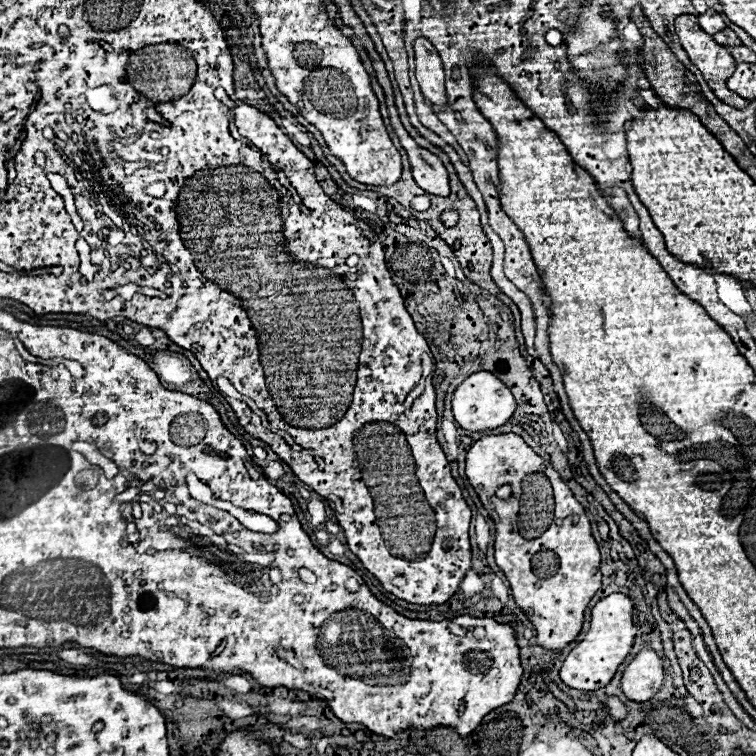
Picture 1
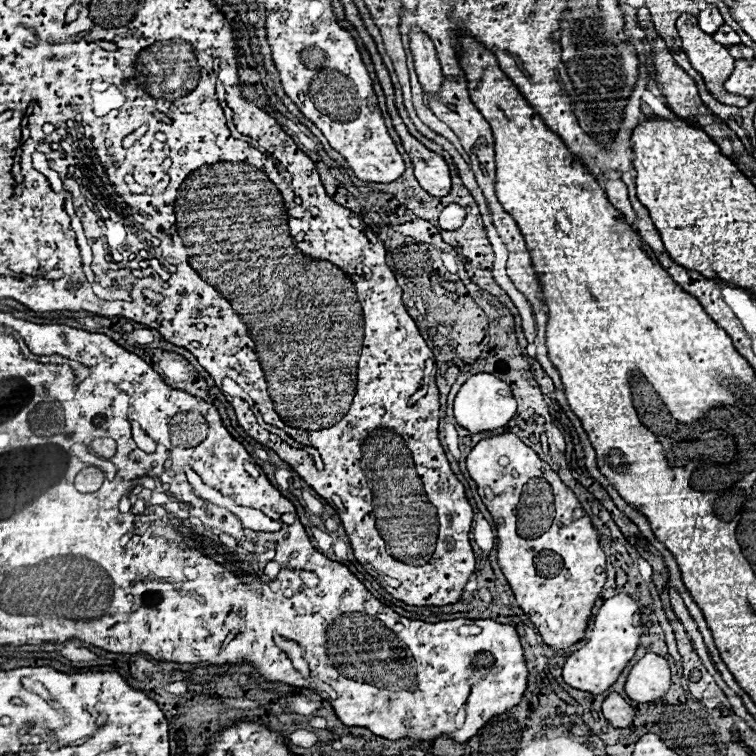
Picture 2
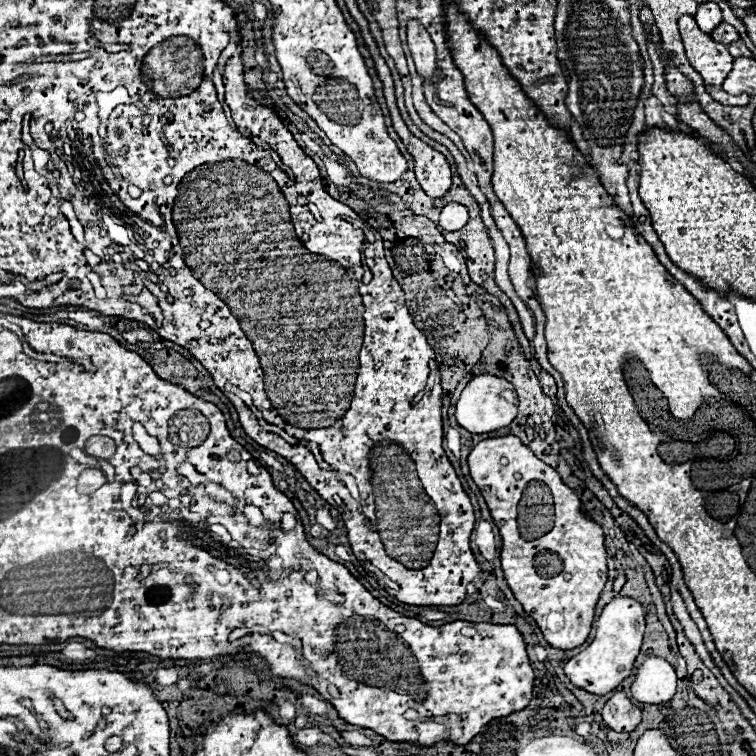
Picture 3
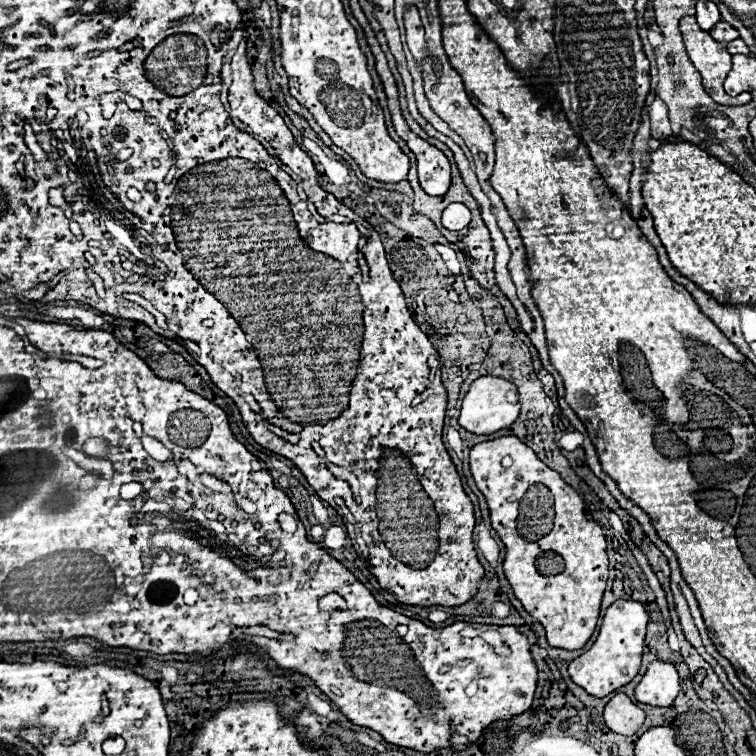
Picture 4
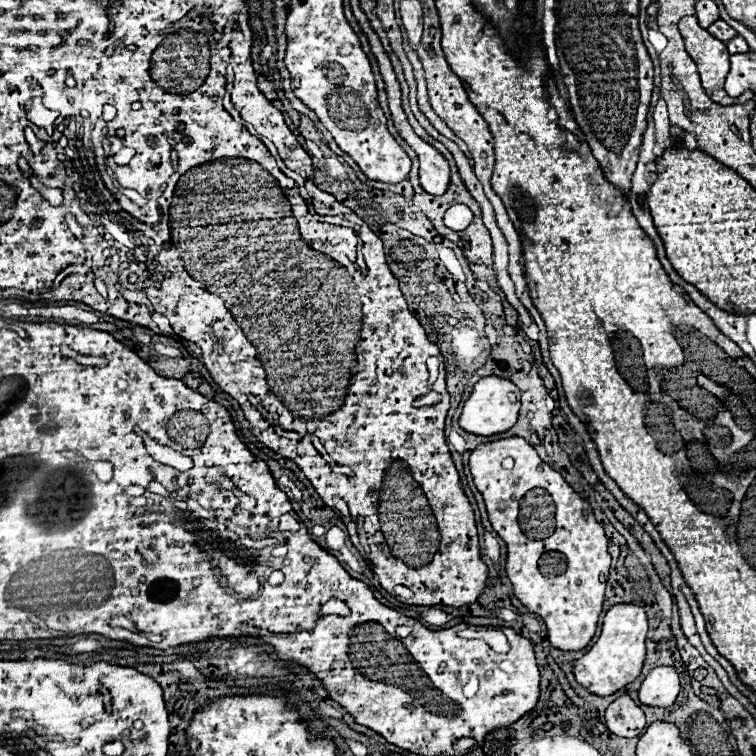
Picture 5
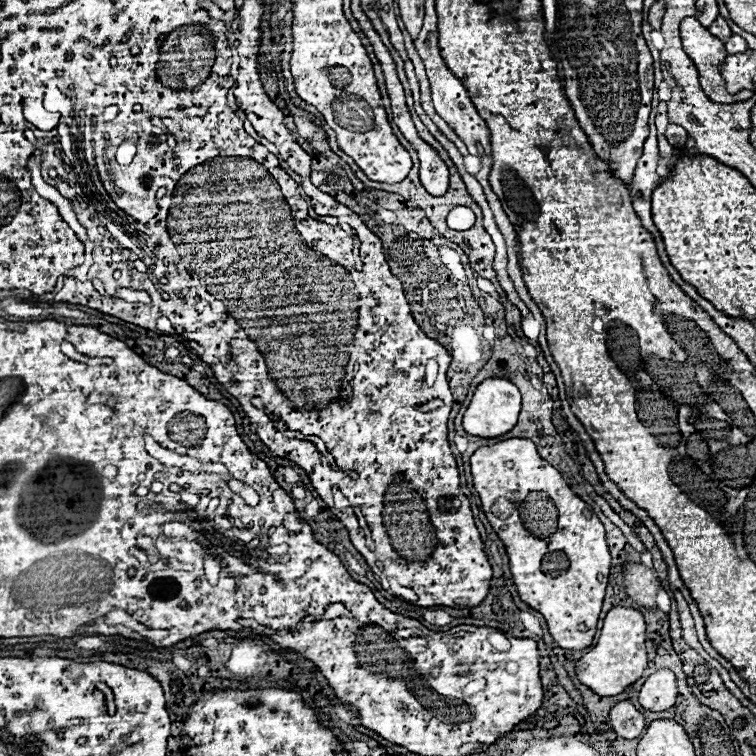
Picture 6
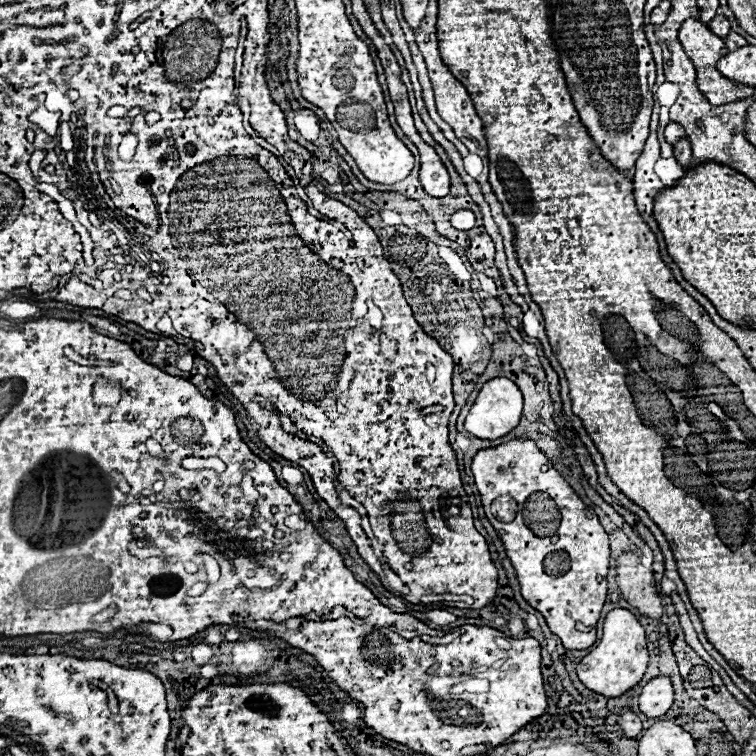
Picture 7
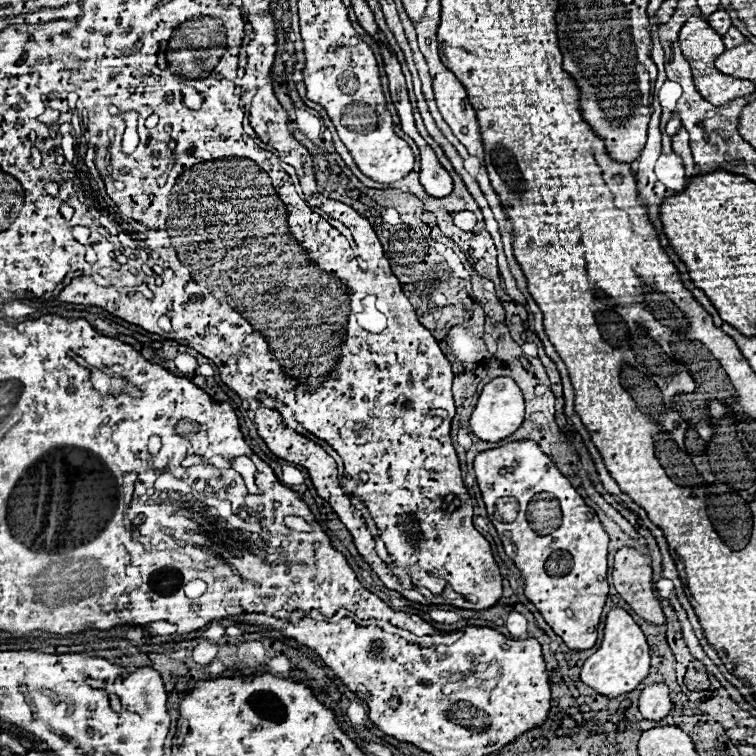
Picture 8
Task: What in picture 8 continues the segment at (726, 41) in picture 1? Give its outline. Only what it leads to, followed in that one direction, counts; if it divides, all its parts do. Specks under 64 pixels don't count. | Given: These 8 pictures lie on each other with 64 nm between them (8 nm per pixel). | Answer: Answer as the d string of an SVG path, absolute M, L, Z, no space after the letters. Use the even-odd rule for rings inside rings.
M720 8L720 10L716 10L712 16L710 16L710 20L708 20L710 24L712 24L712 28L720 34L720 36L724 36L726 32L728 32L728 28L732 26L730 24L730 16Z

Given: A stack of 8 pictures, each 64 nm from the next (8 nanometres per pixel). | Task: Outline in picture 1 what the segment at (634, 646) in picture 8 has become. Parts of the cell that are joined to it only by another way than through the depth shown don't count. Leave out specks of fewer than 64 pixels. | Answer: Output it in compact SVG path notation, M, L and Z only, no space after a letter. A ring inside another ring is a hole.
M610 594L602 600L598 600L590 612L590 628L582 642L568 654L560 668L560 678L576 688L576 690L598 690L614 678L618 666L624 662L624 658L630 654L630 648L634 644L636 626L632 622L634 604L624 594Z

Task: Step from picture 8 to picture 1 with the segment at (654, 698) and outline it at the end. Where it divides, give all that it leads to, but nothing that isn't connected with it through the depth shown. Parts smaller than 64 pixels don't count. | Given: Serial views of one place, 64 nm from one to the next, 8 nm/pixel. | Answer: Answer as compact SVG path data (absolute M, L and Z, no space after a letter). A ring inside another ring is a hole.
M644 648L634 656L622 674L622 692L628 700L646 702L650 700L664 682L662 660L652 648Z

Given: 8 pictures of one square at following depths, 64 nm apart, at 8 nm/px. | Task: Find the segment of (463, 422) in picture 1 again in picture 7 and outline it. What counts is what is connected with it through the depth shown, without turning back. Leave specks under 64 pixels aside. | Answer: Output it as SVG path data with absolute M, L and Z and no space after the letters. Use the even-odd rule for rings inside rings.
M492 378L478 392L470 412L466 414L464 428L480 440L496 440L512 432L518 426L520 416L522 416L522 394L518 386L508 378Z

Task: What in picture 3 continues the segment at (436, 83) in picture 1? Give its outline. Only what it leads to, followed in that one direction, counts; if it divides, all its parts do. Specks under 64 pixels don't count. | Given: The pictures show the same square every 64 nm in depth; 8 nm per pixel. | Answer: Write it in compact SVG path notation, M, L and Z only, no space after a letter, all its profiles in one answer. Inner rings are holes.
M416 20L408 22L408 48L412 52L416 72L420 74L422 80L432 80L438 74L436 66L436 48L434 42L430 40L430 34L422 24Z

